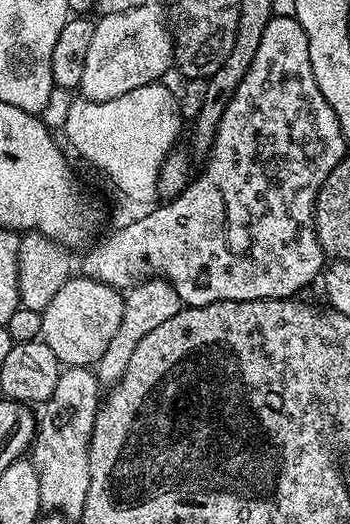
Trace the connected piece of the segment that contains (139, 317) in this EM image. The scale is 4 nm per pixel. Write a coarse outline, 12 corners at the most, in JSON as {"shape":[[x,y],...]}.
{"shape":[[166,278],[125,293],[122,321],[94,373],[121,378],[138,342],[183,309]]}

